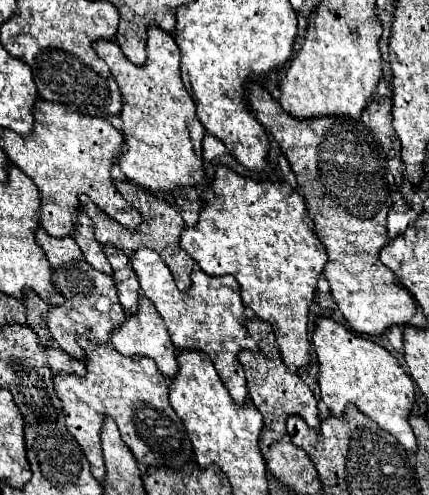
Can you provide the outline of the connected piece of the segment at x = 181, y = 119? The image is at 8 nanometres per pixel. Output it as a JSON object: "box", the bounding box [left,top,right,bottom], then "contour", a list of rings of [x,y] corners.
{"box":[93,25,205,191],"contour":[[[149,25],[149,37],[147,37],[147,63],[143,67],[133,65],[123,57],[123,51],[115,41],[95,41],[93,49],[97,55],[107,63],[111,69],[113,77],[117,79],[121,87],[121,97],[123,97],[123,139],[125,139],[125,149],[119,157],[119,167],[125,173],[125,177],[139,187],[145,187],[147,191],[175,191],[183,187],[197,187],[205,183],[205,173],[203,173],[203,137],[205,137],[205,127],[199,123],[195,115],[195,103],[191,95],[187,93],[183,81],[181,81],[181,53],[179,47],[175,45],[173,37],[167,35],[165,31],[159,31],[157,25]]]}

